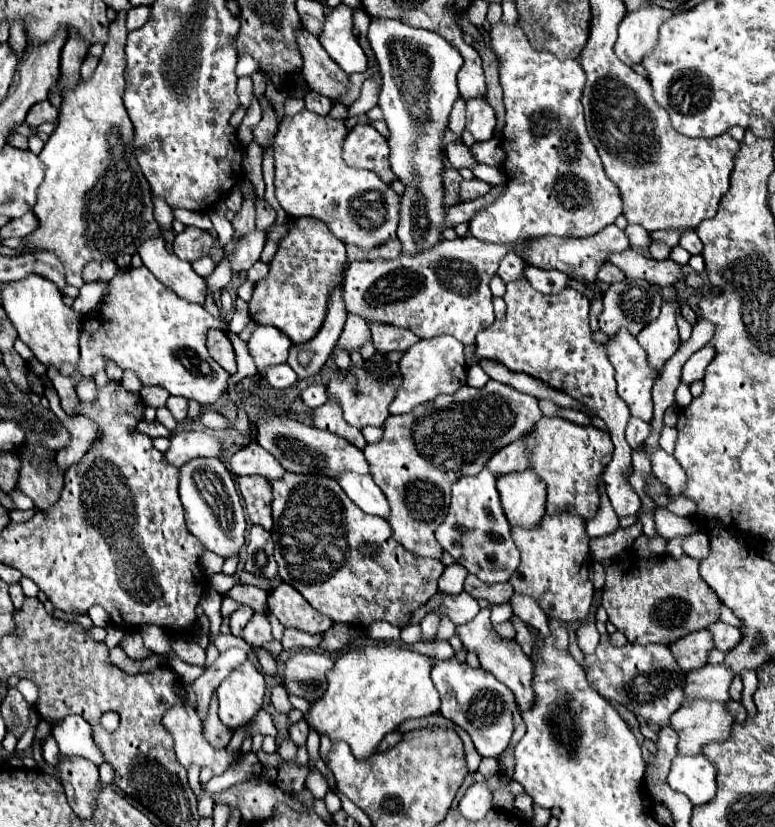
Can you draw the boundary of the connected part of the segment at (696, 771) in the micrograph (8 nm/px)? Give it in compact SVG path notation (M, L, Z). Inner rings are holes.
M677 754L669 770L669 786L685 794L695 806L707 804L715 798L715 764L701 754Z

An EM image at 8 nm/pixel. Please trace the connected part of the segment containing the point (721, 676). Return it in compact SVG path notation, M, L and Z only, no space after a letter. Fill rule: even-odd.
M707 664L707 666L699 668L699 670L693 670L693 672L689 672L689 674L687 674L687 698L685 698L685 702L689 702L691 698L715 698L715 700L729 700L727 690L729 690L731 680L733 680L733 674L731 674L731 670L727 670L727 666L723 666L723 664L717 664L717 666Z

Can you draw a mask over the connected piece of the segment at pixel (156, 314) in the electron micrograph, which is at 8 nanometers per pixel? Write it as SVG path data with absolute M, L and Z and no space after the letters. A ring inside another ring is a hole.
M145 266L133 268L123 276L115 276L109 284L109 290L103 294L95 312L83 316L83 334L81 334L81 358L75 368L69 364L65 376L81 374L93 376L97 370L105 368L107 360L113 360L123 370L133 370L145 386L163 386L173 396L193 398L203 406L217 406L227 392L229 374L223 370L205 348L205 334L209 328L223 326L221 318L211 316L203 306L189 304L183 298L177 298L173 290L169 290L163 282L159 282Z

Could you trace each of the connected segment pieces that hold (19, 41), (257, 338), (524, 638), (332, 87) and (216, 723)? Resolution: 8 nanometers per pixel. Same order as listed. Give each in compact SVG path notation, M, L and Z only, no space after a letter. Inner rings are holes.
M11 22L11 36L9 36L9 44L11 48L21 56L25 46L27 46L27 38L25 38L25 32L23 32L23 26L19 22Z
M257 326L249 338L249 354L257 366L257 372L287 362L291 340L285 334L279 334L273 326Z
M513 618L513 626L515 626L515 630L517 630L515 642L521 646L521 650L523 650L527 656L531 656L531 652L533 652L533 636L531 636L531 632L527 630L527 626L525 626L519 618Z
M301 26L297 30L297 46L303 56L301 74L307 80L309 88L331 100L343 94L349 84L349 78L347 74L343 74L339 66L335 66L335 62L331 62L329 54L323 50L317 36Z
M214 691L208 710L208 715L203 721L203 735L216 749L227 747L232 737L231 729L223 725L218 717L218 700Z

